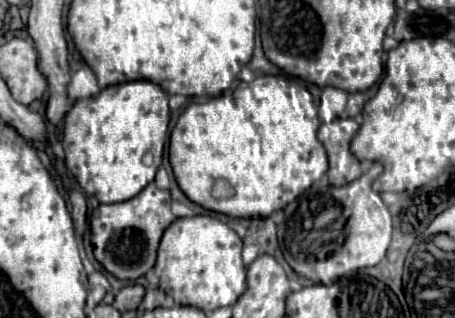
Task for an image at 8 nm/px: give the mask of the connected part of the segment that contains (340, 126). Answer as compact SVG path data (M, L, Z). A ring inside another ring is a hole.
M333 119L331 123L323 123L317 131L319 141L325 145L329 155L329 183L339 187L361 177L361 163L349 151L351 137L357 133L359 123L353 119Z

